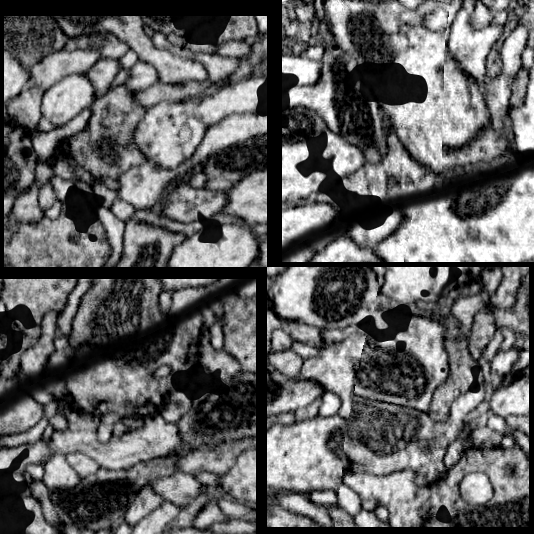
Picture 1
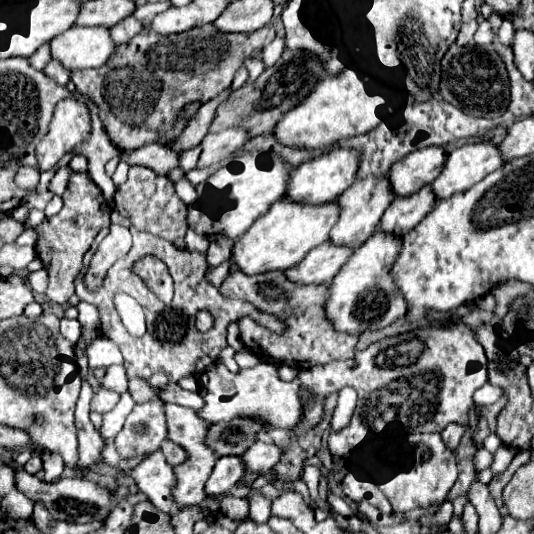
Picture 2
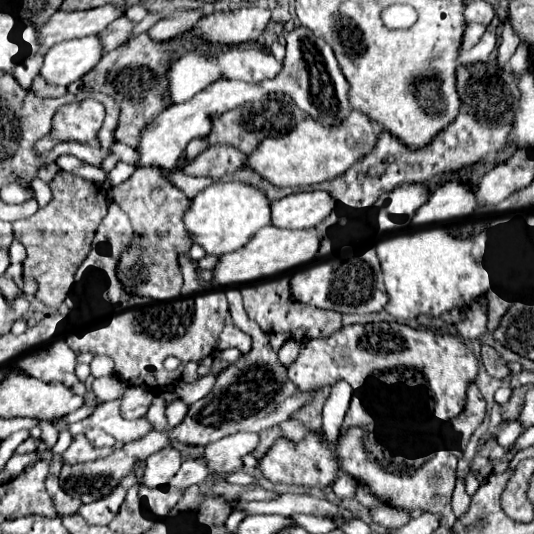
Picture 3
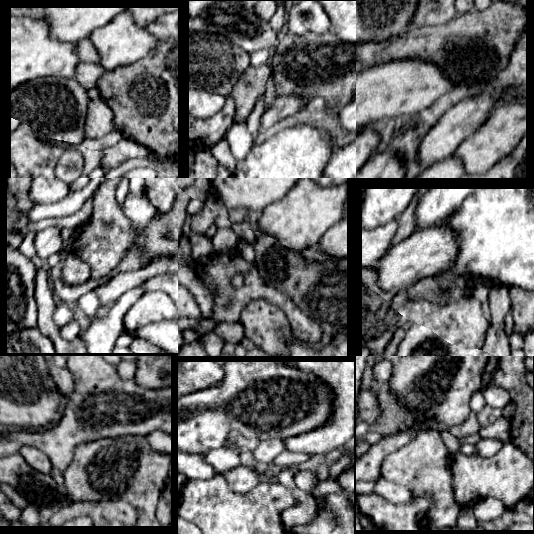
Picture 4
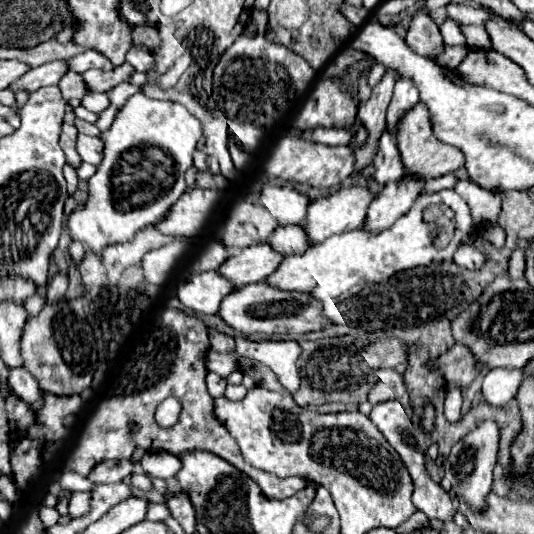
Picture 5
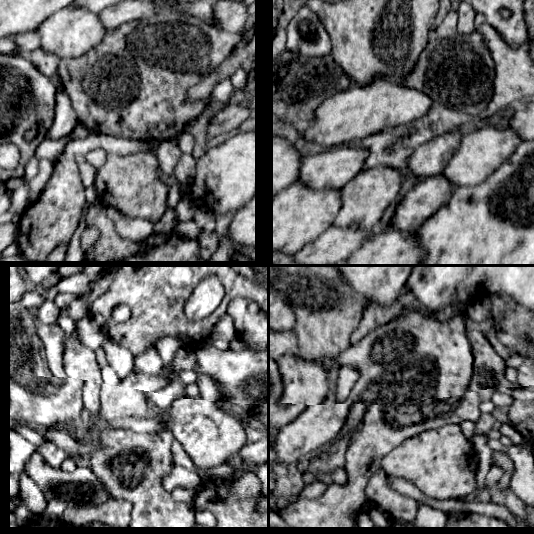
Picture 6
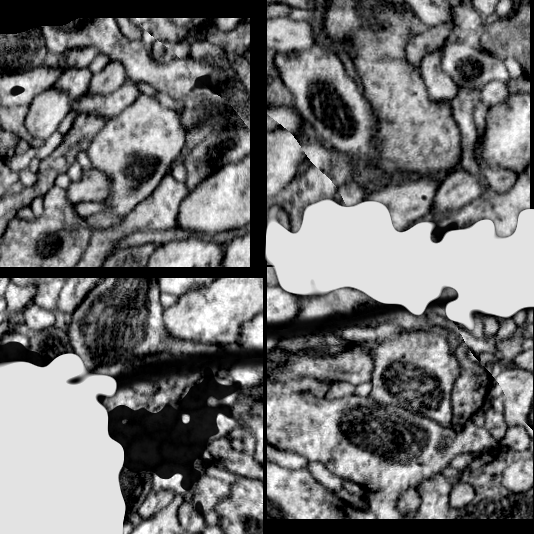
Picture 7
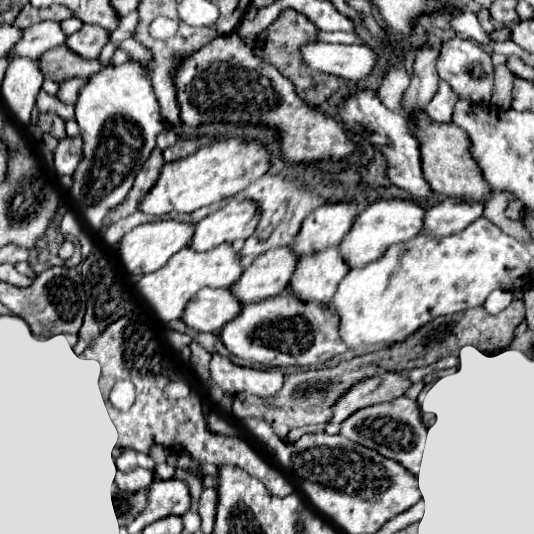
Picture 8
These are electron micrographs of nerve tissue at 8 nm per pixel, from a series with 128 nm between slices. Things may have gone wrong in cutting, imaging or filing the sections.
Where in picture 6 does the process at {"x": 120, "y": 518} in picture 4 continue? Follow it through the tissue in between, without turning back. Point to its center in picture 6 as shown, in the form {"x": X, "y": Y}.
{"x": 118, "y": 513}

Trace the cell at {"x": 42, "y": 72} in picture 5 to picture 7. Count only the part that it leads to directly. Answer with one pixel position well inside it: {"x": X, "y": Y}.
{"x": 78, "y": 81}

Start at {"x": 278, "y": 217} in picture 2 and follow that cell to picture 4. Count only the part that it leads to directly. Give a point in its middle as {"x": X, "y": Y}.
{"x": 309, "y": 212}

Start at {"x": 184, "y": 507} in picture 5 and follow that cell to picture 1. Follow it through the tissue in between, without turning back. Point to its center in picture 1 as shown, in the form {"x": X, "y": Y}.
{"x": 211, "y": 514}

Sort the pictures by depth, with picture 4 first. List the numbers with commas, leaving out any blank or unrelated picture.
4, 6, 2, 3, 1, 7, 8, 5

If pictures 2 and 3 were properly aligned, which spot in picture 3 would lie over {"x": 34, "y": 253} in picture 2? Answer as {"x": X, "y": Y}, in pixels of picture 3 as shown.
{"x": 32, "y": 252}

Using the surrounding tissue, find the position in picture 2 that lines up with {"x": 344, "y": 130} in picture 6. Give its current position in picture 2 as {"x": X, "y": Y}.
{"x": 355, "y": 117}

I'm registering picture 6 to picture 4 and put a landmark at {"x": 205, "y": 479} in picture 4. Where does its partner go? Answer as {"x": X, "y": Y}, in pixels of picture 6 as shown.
{"x": 219, "y": 468}

